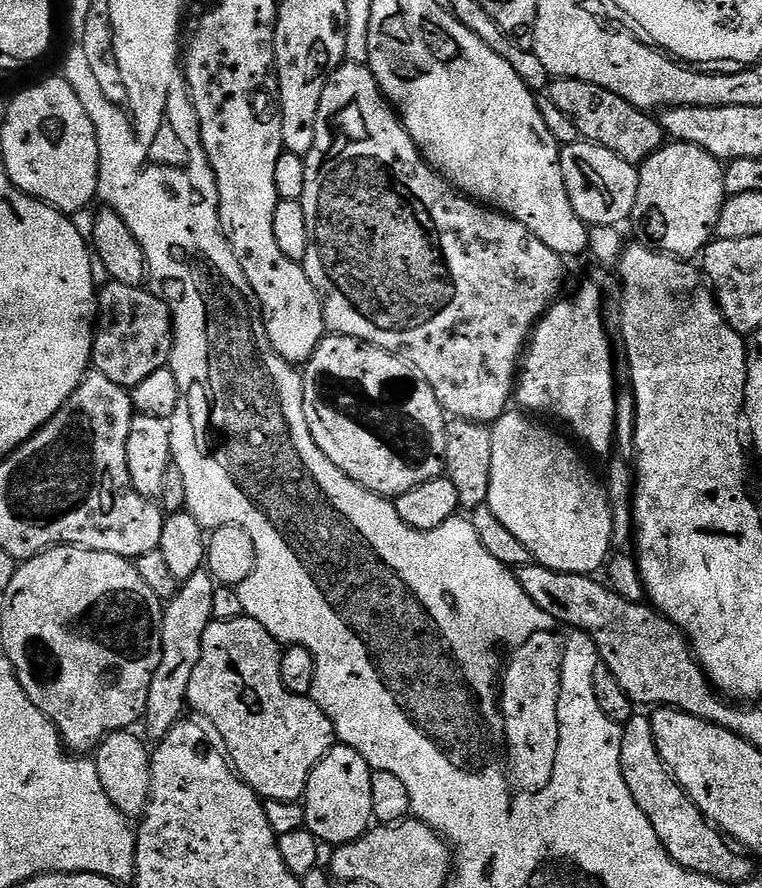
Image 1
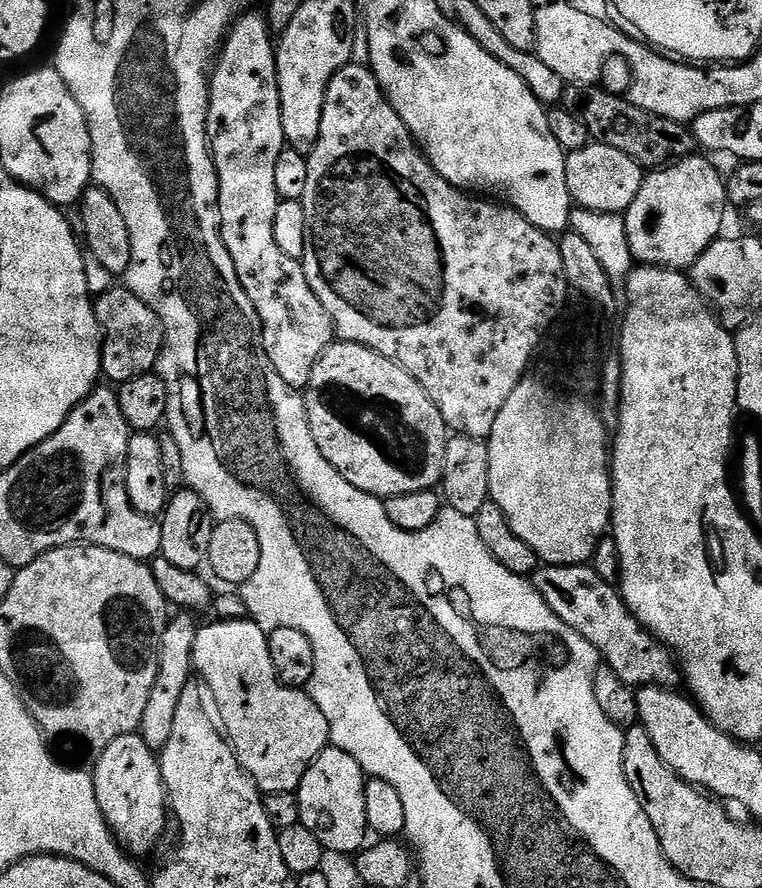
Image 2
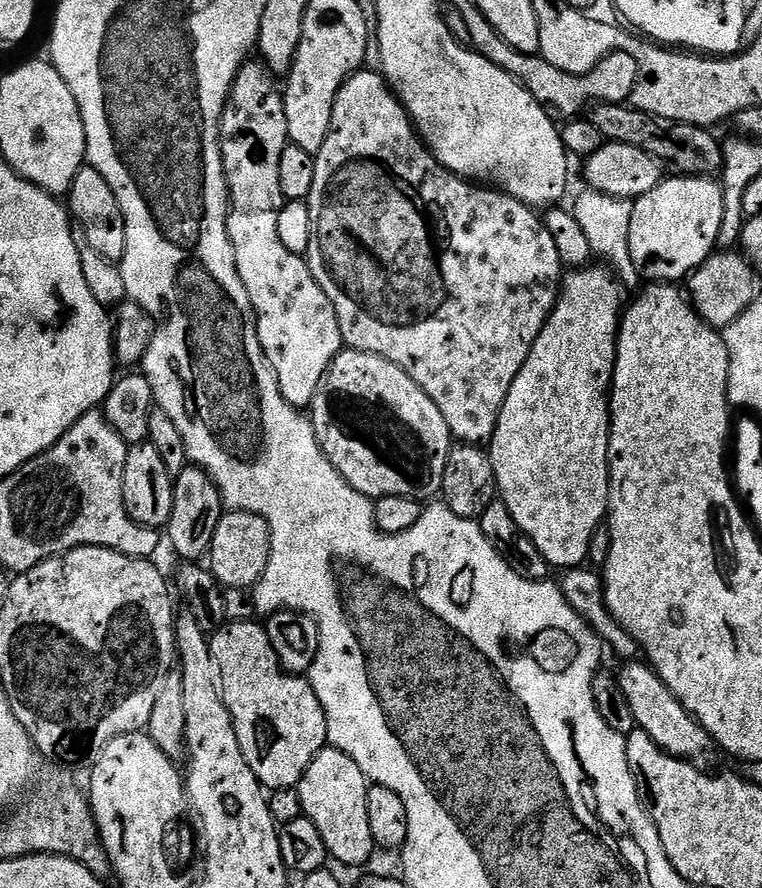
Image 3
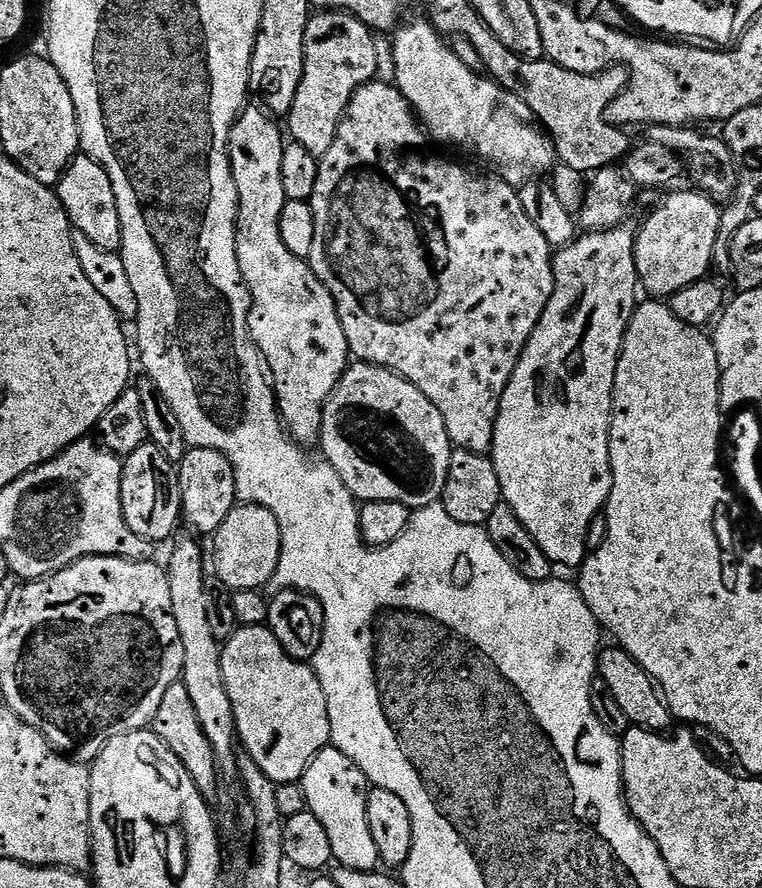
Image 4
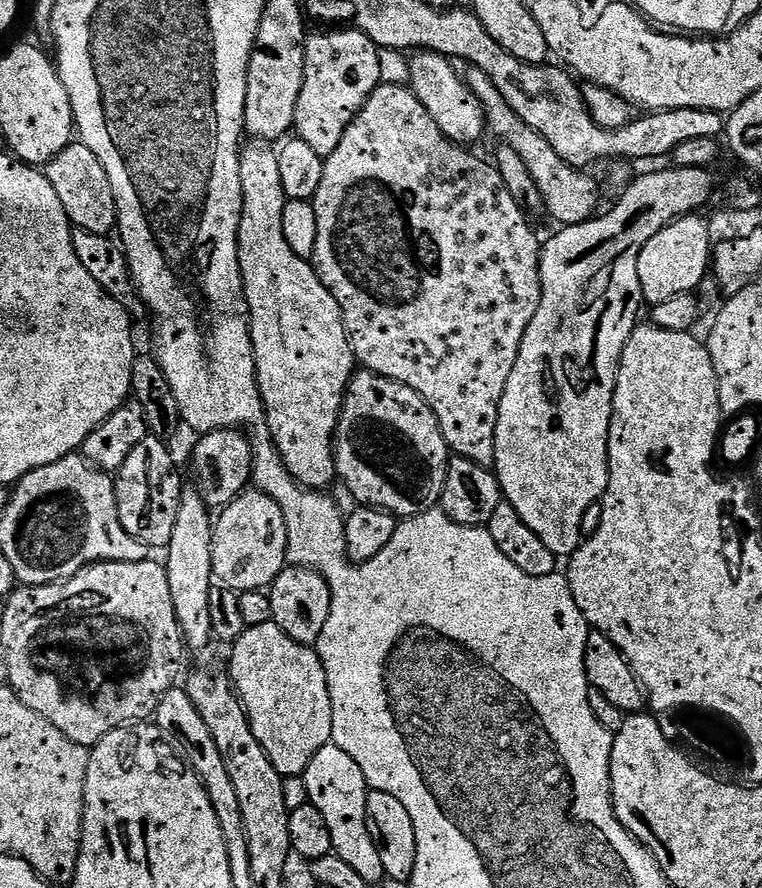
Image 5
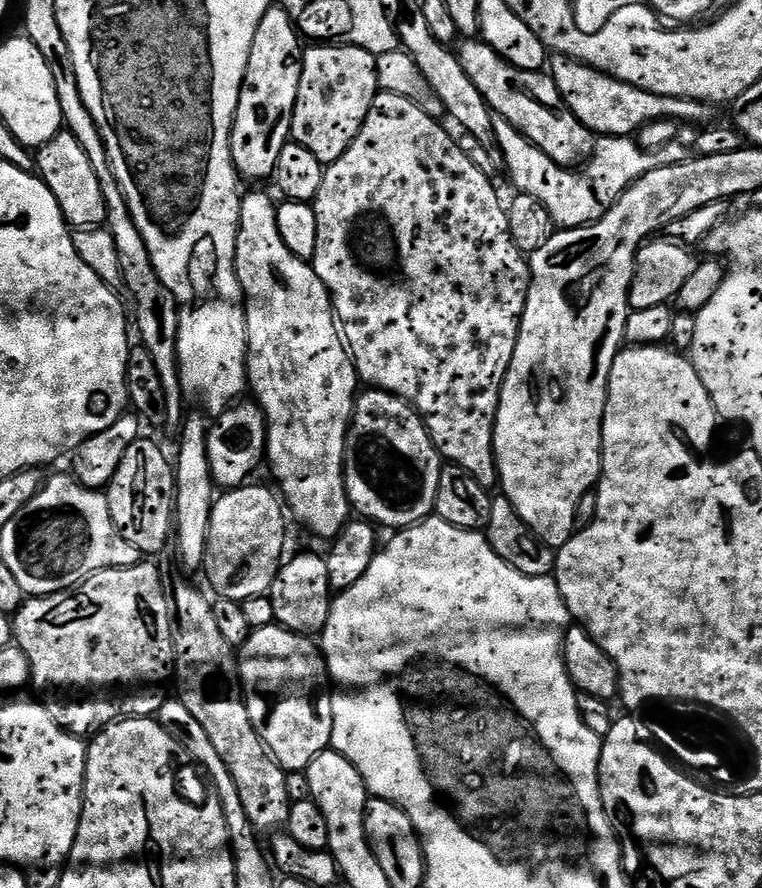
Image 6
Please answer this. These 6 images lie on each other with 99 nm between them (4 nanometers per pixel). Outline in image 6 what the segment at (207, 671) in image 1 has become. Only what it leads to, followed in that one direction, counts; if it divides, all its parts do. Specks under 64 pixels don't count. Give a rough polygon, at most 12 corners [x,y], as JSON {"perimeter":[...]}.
{"perimeter":[[274,623],[238,652],[254,730],[284,771],[329,751],[315,639]]}

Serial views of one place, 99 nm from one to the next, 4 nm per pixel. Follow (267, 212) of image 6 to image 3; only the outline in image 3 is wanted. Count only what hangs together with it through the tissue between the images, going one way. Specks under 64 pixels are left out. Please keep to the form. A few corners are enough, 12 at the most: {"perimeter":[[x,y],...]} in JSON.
{"perimeter":[[263,63],[220,119],[228,237],[282,398],[304,410],[345,347],[278,238],[290,143]]}

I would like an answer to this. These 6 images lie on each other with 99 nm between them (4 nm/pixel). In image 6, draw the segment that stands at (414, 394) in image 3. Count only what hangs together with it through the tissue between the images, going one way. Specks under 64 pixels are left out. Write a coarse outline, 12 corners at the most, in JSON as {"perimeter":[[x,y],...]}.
{"perimeter":[[357,395],[344,481],[357,517],[435,513],[442,457],[410,405]]}

